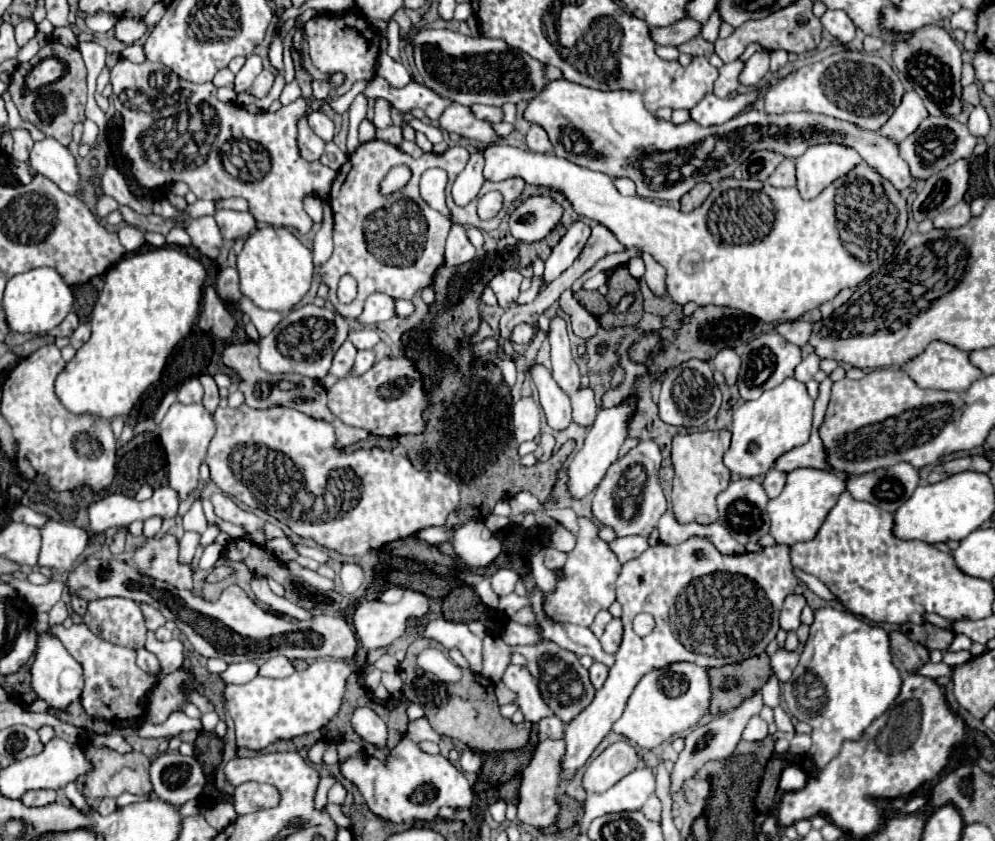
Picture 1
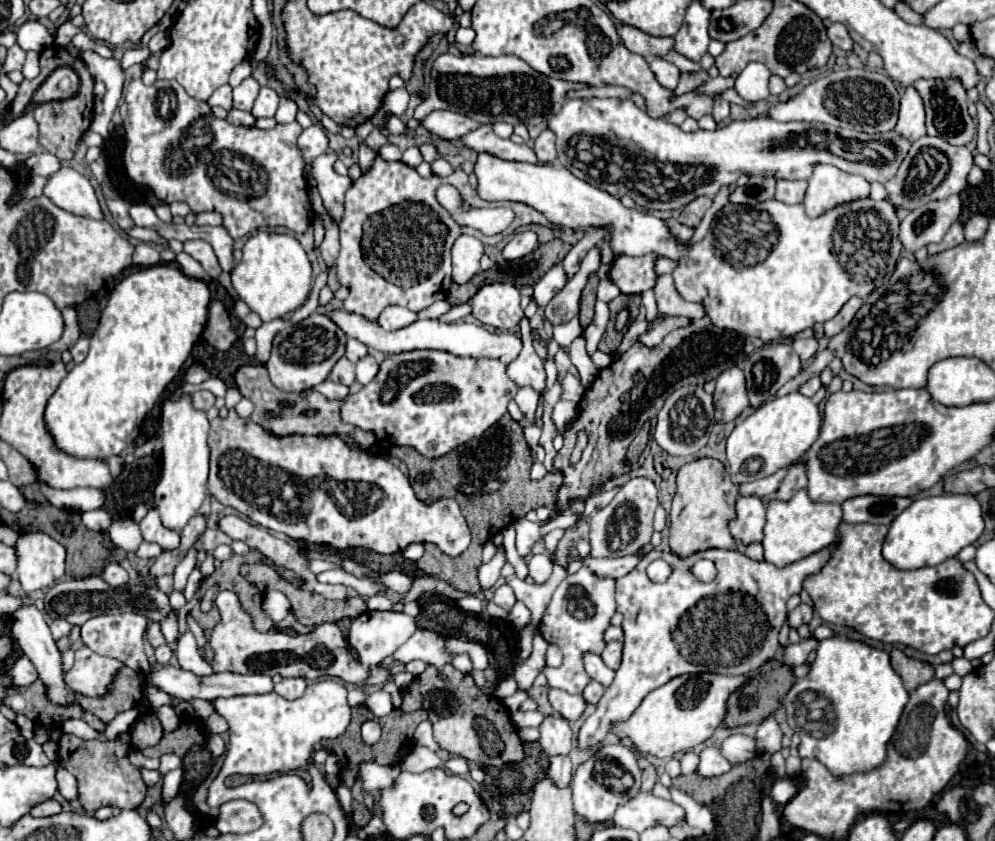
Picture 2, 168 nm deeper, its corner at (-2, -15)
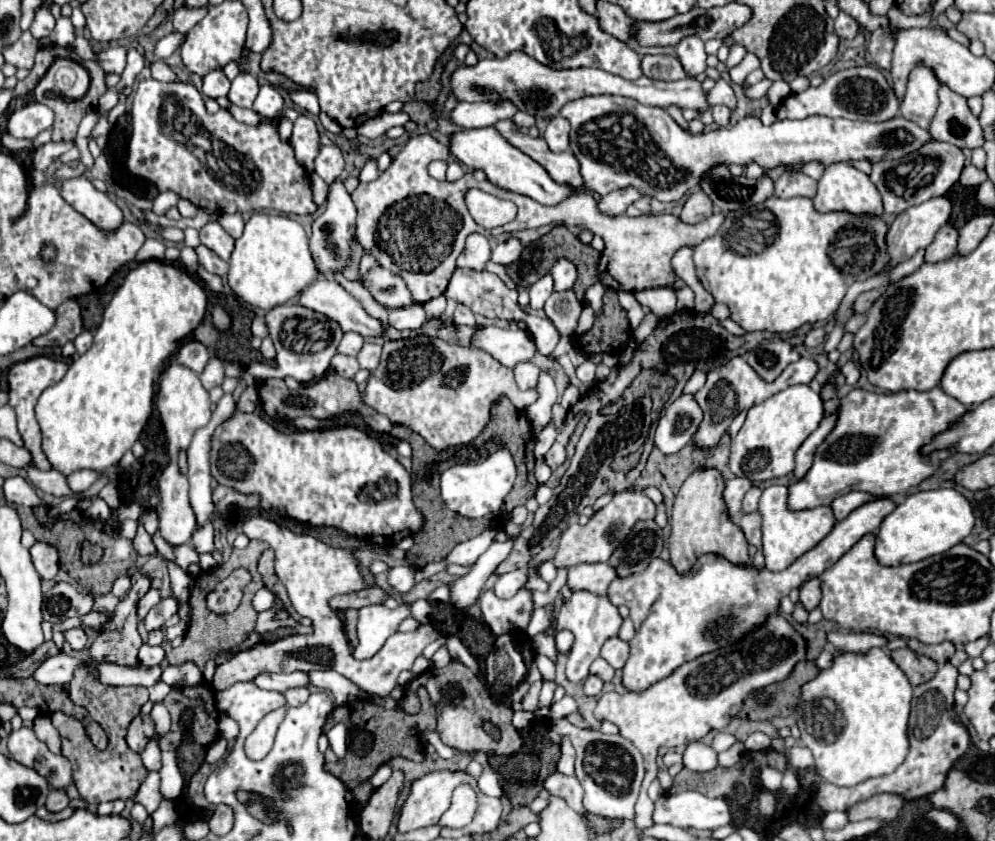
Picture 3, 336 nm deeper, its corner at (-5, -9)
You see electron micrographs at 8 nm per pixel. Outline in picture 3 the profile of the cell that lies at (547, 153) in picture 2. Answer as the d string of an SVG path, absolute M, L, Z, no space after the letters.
M556 115L548 127L546 127L546 133L544 133L544 139L548 143L548 147L554 151L554 153L562 153L562 151L568 151L568 131L570 131L570 123Z

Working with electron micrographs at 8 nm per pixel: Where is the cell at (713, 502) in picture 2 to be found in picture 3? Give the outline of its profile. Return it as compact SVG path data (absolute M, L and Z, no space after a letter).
M696 469L680 487L670 517L672 533L668 539L670 563L678 573L688 573L696 559L704 553L722 555L738 565L748 563L748 541L732 517L726 513L726 501L722 497L724 485L724 477L718 473L718 469Z

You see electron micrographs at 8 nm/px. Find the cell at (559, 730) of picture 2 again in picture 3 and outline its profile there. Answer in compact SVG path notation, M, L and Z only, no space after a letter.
M562 735L562 741L560 741L558 771L564 773L564 775L572 775L574 773L574 747L570 745L570 739L566 735Z

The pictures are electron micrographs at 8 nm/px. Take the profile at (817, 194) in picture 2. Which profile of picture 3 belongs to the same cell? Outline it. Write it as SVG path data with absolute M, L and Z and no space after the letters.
M834 163L824 169L824 175L818 179L818 193L812 199L812 203L814 203L814 209L818 209L820 213L828 213L828 211L850 211L858 215L860 213L872 213L872 215L884 213L882 199L880 199L876 185L870 181L866 173L858 171L856 167L848 163Z

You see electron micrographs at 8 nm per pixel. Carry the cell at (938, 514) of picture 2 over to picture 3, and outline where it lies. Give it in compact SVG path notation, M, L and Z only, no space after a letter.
M956 489L914 491L880 525L876 533L876 557L882 565L904 565L944 553L962 543L974 529L970 501Z

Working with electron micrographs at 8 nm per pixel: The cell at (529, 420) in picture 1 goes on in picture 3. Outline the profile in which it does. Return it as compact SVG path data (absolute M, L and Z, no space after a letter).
M518 363L514 367L516 383L520 389L534 389L538 383L538 373L540 373L540 369L534 363Z

